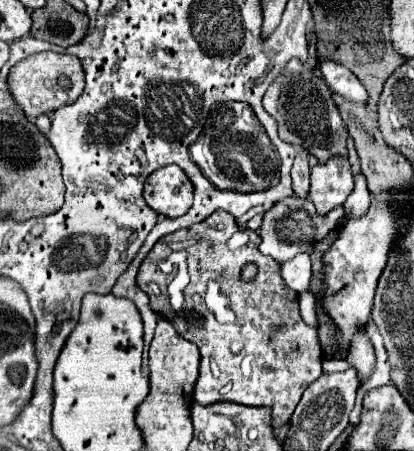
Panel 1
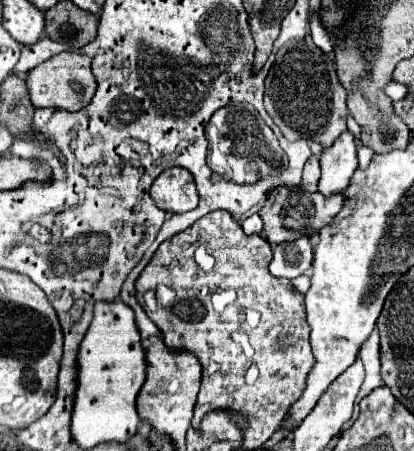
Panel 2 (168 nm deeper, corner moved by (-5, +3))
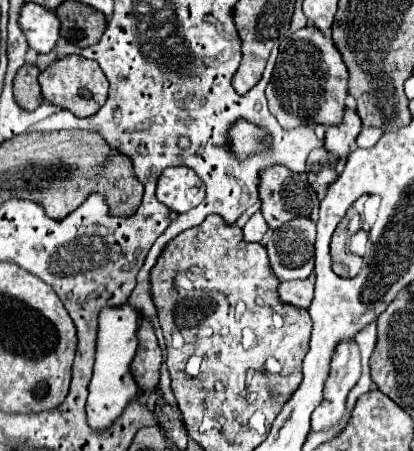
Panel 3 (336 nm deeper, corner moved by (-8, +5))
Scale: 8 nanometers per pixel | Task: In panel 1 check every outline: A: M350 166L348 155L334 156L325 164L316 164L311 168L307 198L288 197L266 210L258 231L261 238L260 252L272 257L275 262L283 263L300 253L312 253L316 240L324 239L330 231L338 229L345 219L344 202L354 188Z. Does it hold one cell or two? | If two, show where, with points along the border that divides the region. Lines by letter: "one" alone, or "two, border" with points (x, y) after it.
A: two, border (307, 197), (320, 214), (326, 213), (333, 207), (342, 206)

